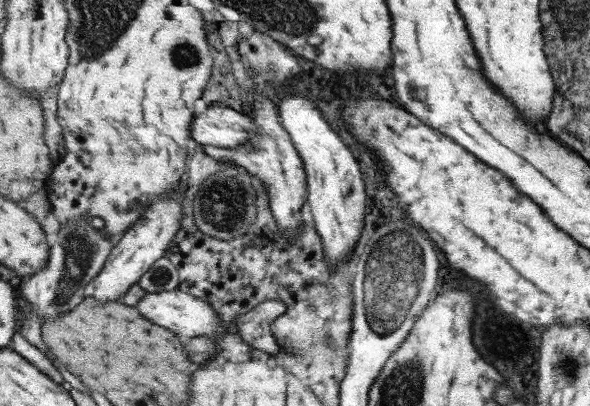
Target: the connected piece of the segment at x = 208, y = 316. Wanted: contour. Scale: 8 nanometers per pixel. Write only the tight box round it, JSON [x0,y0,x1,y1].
[136,288,228,339]

